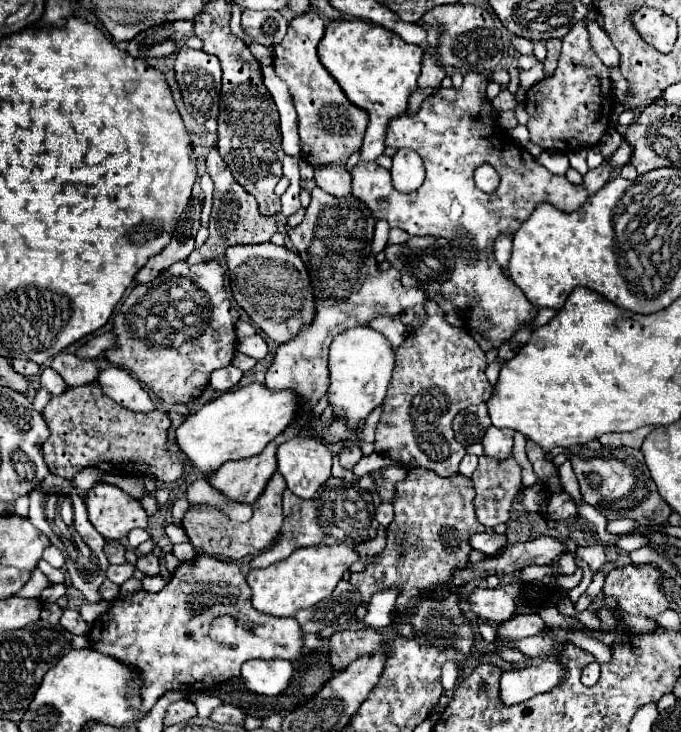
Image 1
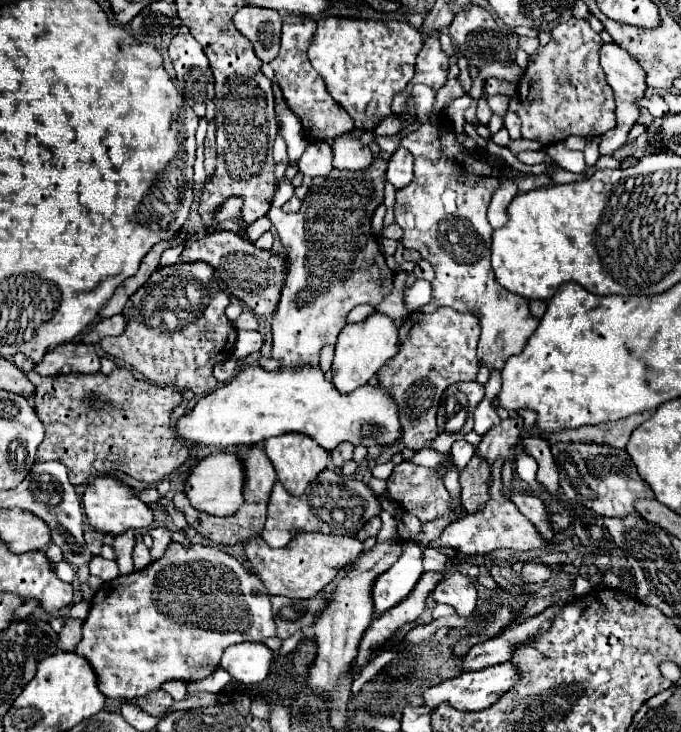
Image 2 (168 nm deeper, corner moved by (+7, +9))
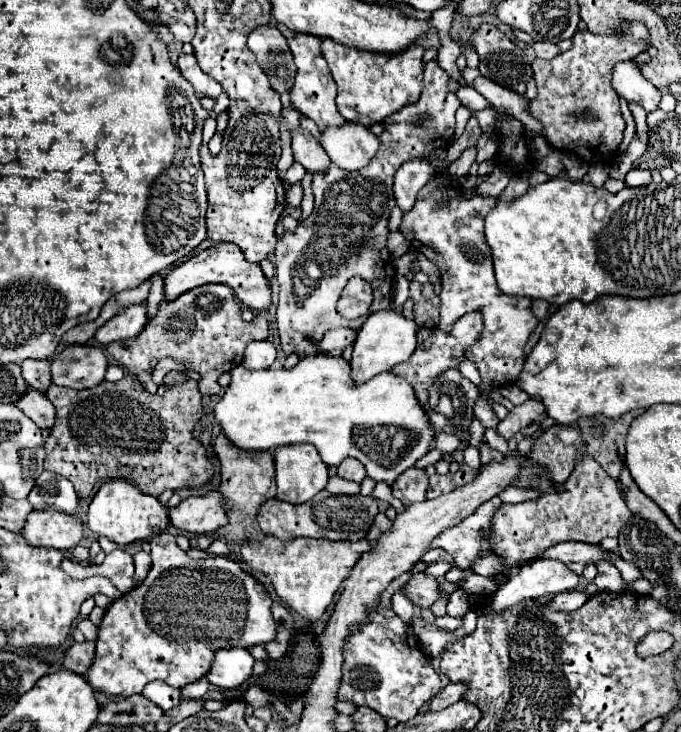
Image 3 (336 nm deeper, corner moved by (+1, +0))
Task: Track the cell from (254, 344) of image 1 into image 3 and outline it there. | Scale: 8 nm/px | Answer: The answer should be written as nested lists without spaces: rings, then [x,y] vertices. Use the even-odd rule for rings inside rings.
[[[253,341],[245,349],[243,367],[247,369],[269,369],[275,361],[275,345],[271,341]]]

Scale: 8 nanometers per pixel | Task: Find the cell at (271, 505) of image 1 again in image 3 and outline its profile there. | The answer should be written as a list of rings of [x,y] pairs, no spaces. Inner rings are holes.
[[[223,433],[215,439],[215,451],[221,461],[223,481],[221,481],[221,495],[225,499],[227,511],[227,525],[223,525],[217,535],[227,541],[245,541],[245,539],[263,539],[263,531],[257,525],[257,511],[265,499],[275,497],[275,461],[269,451],[239,451],[233,447]]]

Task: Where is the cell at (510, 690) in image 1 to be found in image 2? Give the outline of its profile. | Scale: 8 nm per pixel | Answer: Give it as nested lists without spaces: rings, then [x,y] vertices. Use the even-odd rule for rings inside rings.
[[[509,660],[509,662],[503,662],[503,664],[497,664],[497,666],[489,666],[485,670],[471,670],[471,672],[463,672],[455,678],[449,678],[441,684],[435,684],[431,688],[427,688],[423,692],[423,698],[425,698],[425,706],[429,708],[437,708],[441,702],[449,702],[453,708],[459,708],[459,710],[467,710],[467,712],[477,712],[477,710],[485,710],[489,706],[493,706],[505,692],[509,692],[511,686],[515,686],[515,682],[519,682],[521,674],[519,674],[519,668]]]

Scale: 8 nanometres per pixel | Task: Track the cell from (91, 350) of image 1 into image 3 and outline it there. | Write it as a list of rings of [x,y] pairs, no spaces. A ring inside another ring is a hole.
[[[145,303],[141,305],[131,305],[127,311],[121,311],[121,315],[115,315],[115,319],[107,321],[97,333],[95,341],[101,345],[113,343],[113,341],[123,341],[139,335],[147,323],[147,309]]]

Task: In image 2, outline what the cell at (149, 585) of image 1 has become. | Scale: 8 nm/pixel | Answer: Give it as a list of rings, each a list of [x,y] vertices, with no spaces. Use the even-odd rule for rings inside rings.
[[[159,526],[159,528],[153,528],[151,530],[151,538],[153,538],[151,558],[153,560],[159,560],[165,554],[165,550],[167,550],[167,546],[171,542],[171,532],[165,526]]]

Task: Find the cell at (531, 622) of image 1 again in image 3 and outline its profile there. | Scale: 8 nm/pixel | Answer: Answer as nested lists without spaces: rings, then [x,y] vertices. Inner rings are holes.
[[[565,591],[565,593],[559,593],[555,595],[551,601],[549,601],[549,607],[551,609],[557,609],[557,611],[575,611],[579,609],[583,603],[587,601],[587,595],[583,591]]]

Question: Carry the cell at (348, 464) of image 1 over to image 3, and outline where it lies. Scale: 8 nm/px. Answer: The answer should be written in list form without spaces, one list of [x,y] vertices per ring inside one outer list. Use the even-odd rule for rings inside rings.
[[[345,459],[339,467],[337,467],[337,475],[343,477],[343,479],[349,479],[349,481],[355,481],[355,483],[361,483],[365,479],[365,467],[361,465],[361,461],[355,461],[355,459]]]

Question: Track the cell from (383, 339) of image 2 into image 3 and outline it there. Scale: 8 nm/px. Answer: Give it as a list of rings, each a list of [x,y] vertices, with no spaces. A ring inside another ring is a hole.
[[[395,309],[389,311],[377,311],[367,317],[363,323],[355,347],[353,347],[353,359],[351,359],[351,377],[355,383],[365,383],[377,373],[383,373],[391,367],[395,367],[401,361],[407,361],[411,353],[415,351],[417,343],[417,323],[413,319],[403,317]]]

